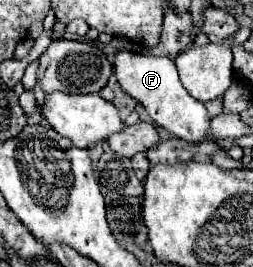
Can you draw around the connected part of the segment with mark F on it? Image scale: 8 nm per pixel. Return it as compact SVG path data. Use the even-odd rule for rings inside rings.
M127 50L118 51L113 61L114 74L117 74L117 80L121 84L121 88L133 96L135 100L139 100L145 110L149 112L149 116L153 118L155 124L163 126L165 130L169 130L173 136L189 142L189 144L197 144L203 140L211 140L213 144L217 144L221 150L229 150L233 146L237 146L237 138L215 138L211 136L211 126L209 126L209 112L205 108L203 102L195 100L181 84L175 62L171 58L163 58L163 56L145 56L145 54L133 54Z

